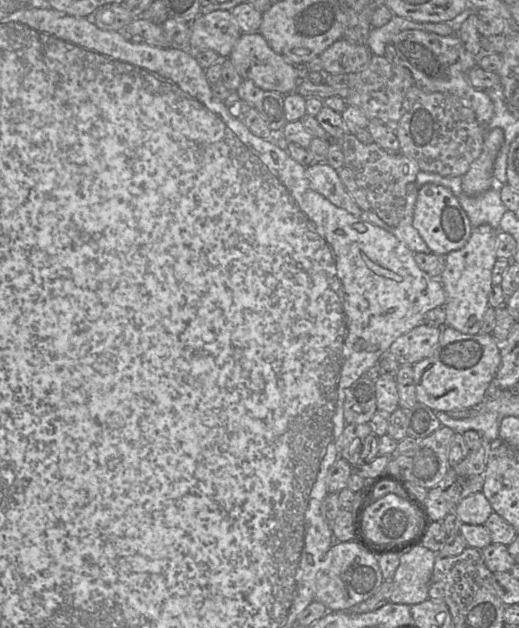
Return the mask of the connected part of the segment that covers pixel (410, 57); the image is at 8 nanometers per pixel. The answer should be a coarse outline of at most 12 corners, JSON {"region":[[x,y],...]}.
{"region":[[404,30],[384,56],[422,90],[470,103],[480,125],[493,103],[468,72],[479,57],[456,32]]}

